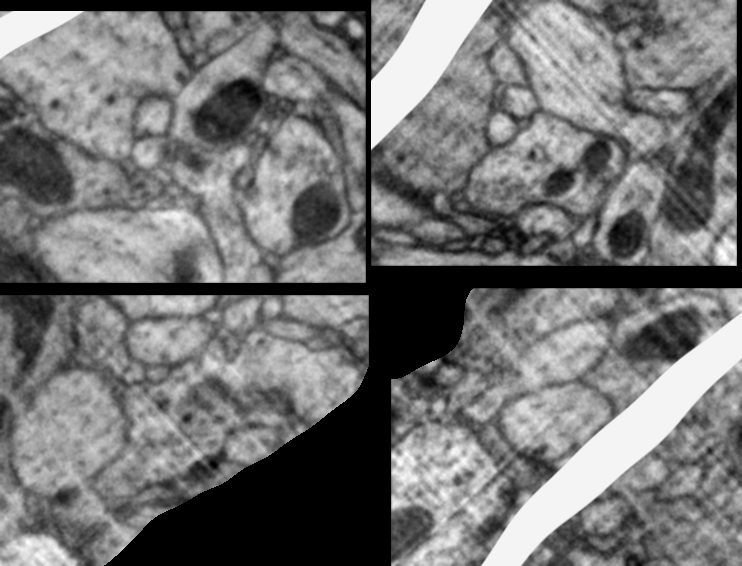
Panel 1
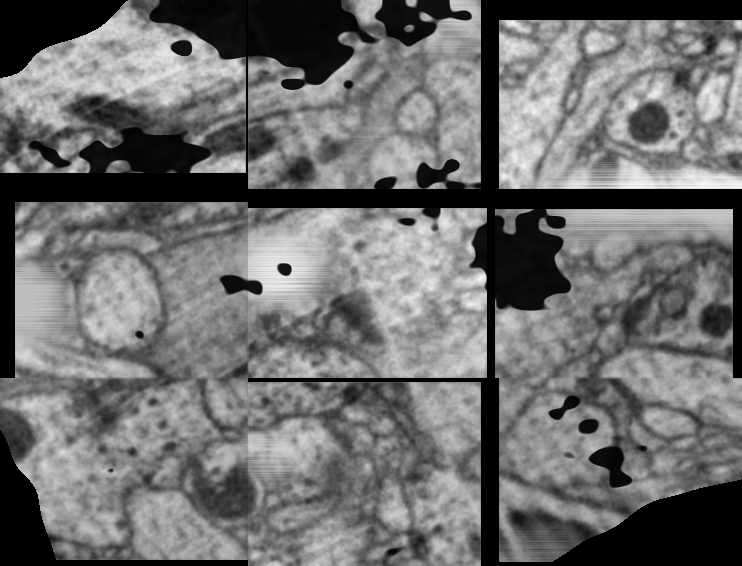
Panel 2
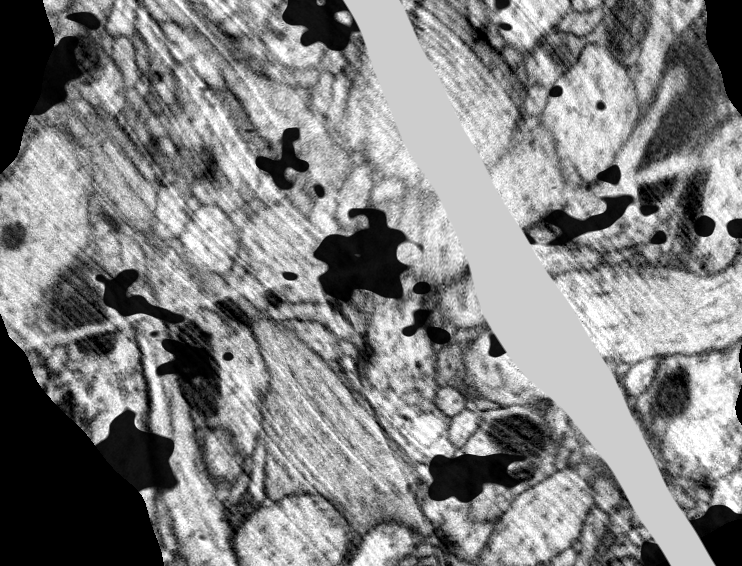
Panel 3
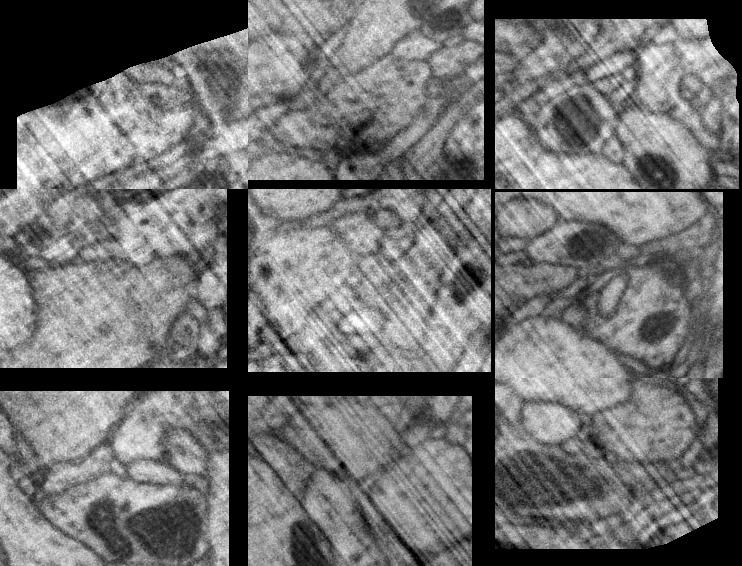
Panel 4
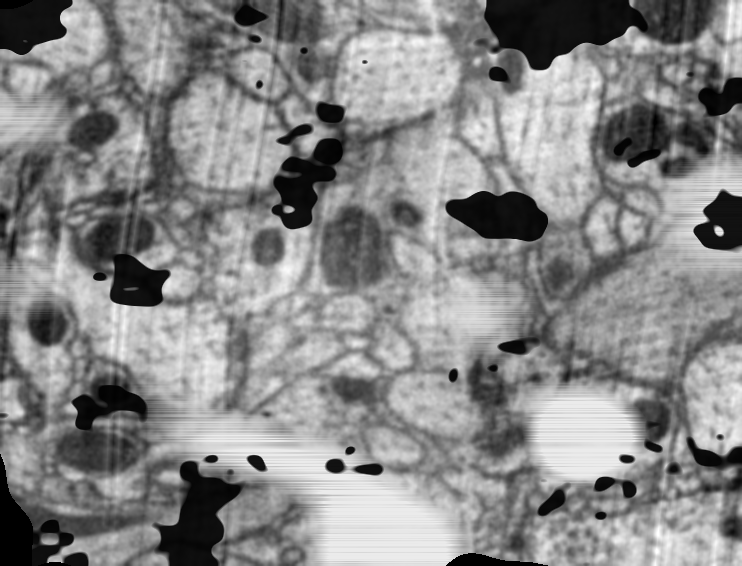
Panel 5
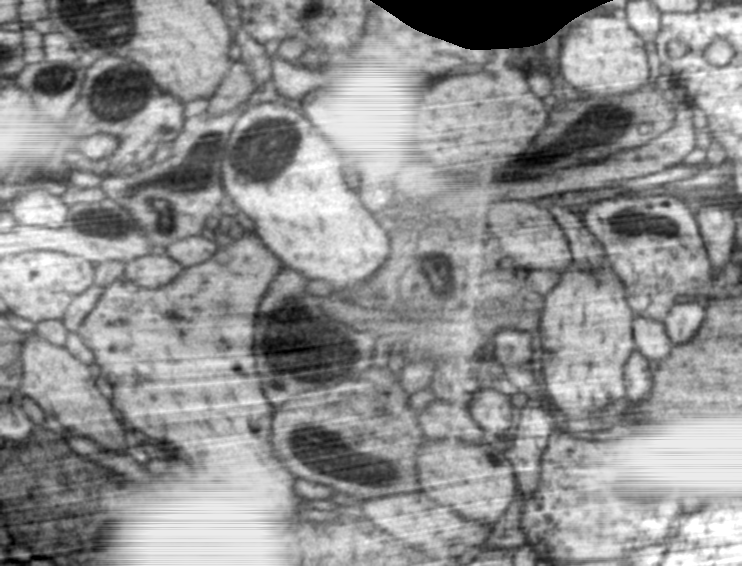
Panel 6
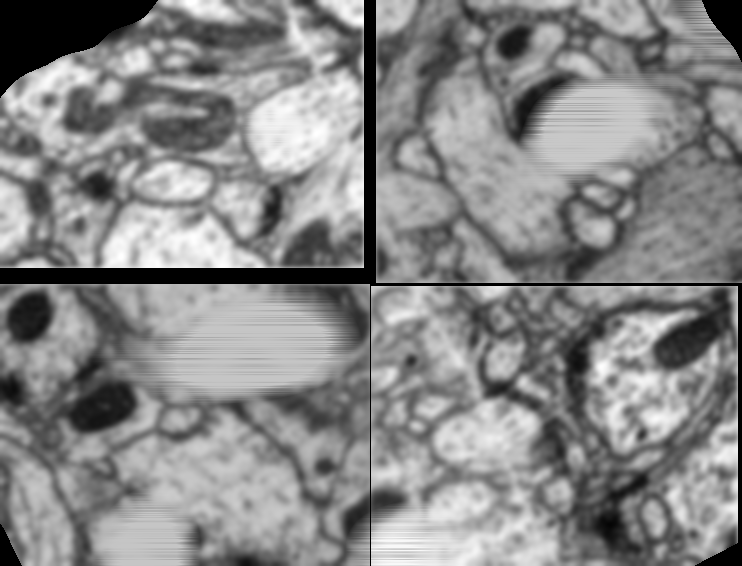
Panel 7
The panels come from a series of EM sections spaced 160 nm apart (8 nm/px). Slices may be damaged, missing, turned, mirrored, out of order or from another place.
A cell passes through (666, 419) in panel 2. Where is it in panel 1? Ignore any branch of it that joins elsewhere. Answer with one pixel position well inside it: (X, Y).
(170, 340)

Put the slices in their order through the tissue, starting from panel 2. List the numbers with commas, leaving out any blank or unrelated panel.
2, 3, 4, 5, 7, 1, 6

